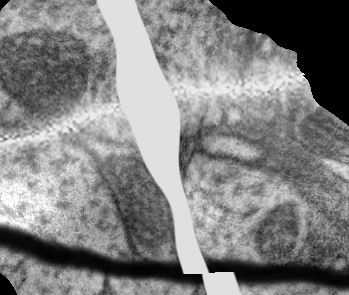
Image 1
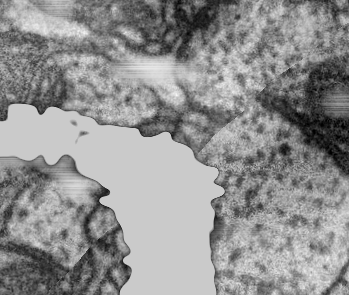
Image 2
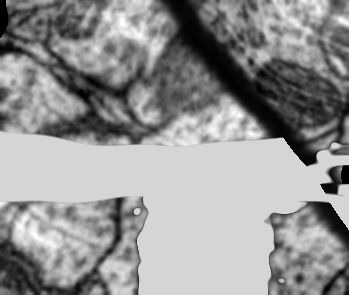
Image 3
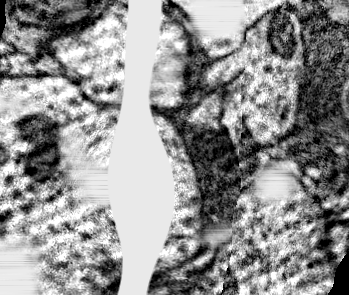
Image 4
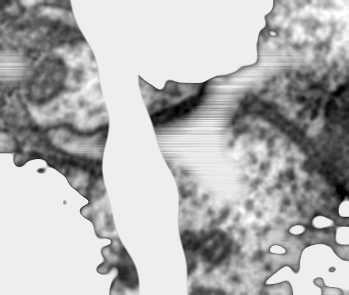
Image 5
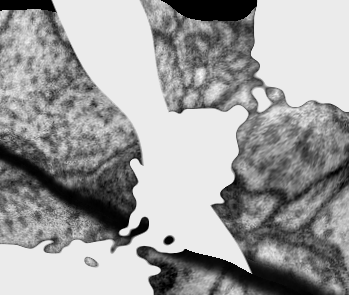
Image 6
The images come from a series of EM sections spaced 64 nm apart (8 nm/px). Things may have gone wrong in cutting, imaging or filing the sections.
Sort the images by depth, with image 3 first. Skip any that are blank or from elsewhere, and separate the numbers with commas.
3, 6, 4, 1, 5, 2

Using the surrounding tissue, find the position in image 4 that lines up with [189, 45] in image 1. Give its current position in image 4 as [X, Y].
[278, 247]

